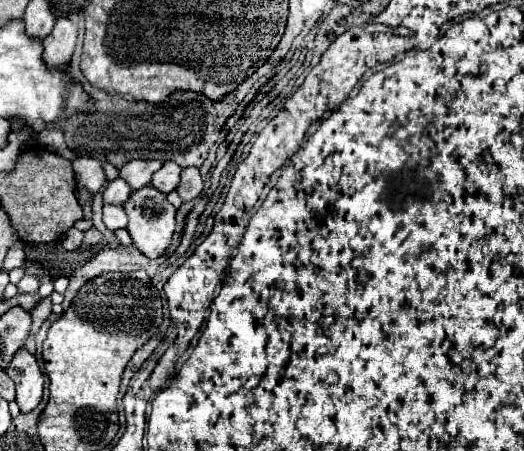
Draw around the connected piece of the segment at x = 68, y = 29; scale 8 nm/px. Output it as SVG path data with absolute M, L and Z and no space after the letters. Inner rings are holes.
M59 18L55 22L51 36L43 40L43 48L45 48L43 60L47 68L61 70L63 66L67 66L75 50L75 40L77 40L77 26L67 18Z

